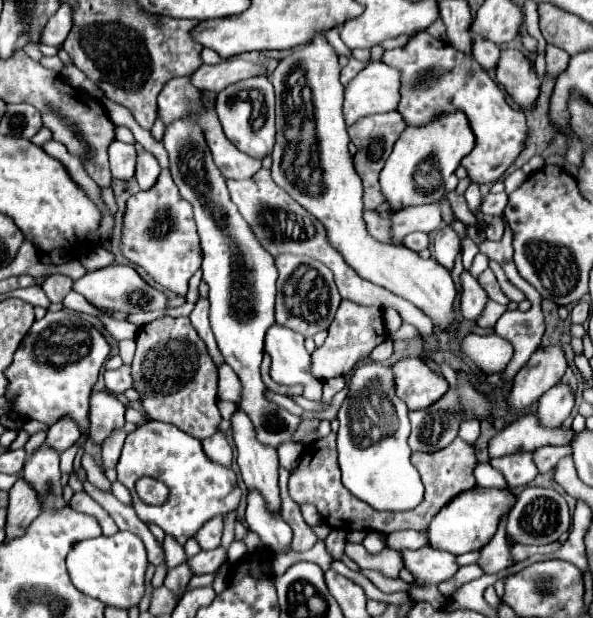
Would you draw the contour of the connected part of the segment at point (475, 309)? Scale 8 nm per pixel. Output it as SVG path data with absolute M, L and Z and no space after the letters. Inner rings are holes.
M469 272L461 274L461 312L463 318L467 320L477 320L481 316L481 312L485 310L485 304L489 302L485 290L479 286L479 282L475 278L471 278Z

